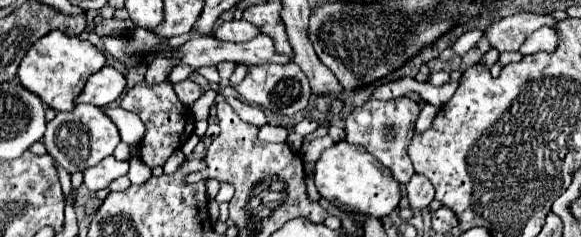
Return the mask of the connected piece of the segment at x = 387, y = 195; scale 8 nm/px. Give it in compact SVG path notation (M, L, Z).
M338 141L330 149L322 151L314 165L314 185L318 193L350 213L366 213L372 217L390 215L400 201L400 185L392 181L392 175L380 165L364 147L356 147L348 141Z

